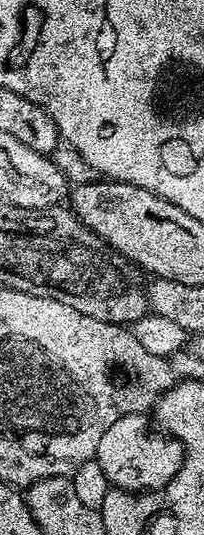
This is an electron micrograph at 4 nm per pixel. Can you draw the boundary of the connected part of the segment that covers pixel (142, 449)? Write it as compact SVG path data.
M140 412L124 415L115 421L99 439L96 461L101 465L110 486L118 490L140 493L165 487L182 467L184 447L177 439L165 433L149 433L148 418Z

